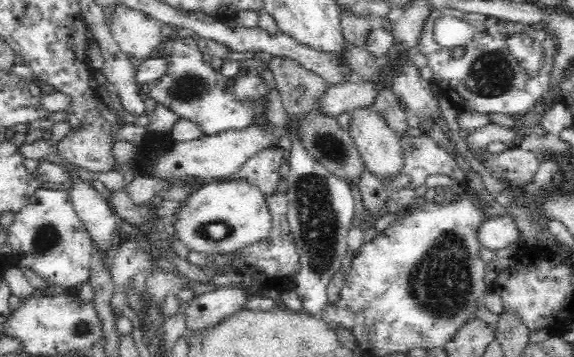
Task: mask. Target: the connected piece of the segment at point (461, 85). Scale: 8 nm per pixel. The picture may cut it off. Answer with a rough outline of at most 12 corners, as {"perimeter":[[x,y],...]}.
{"perimeter":[[473,20],[463,56],[427,22],[414,50],[457,110],[518,118],[549,89],[555,59],[533,78],[506,38],[522,24]]}

